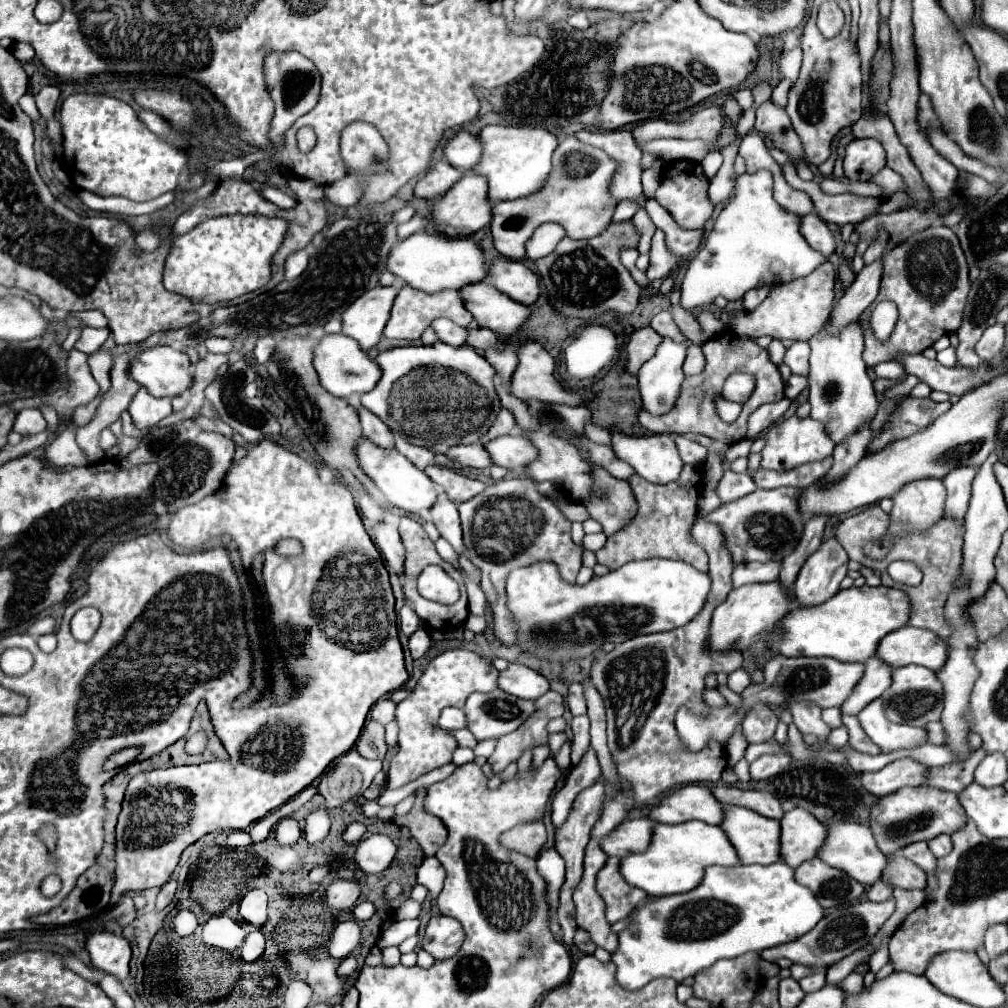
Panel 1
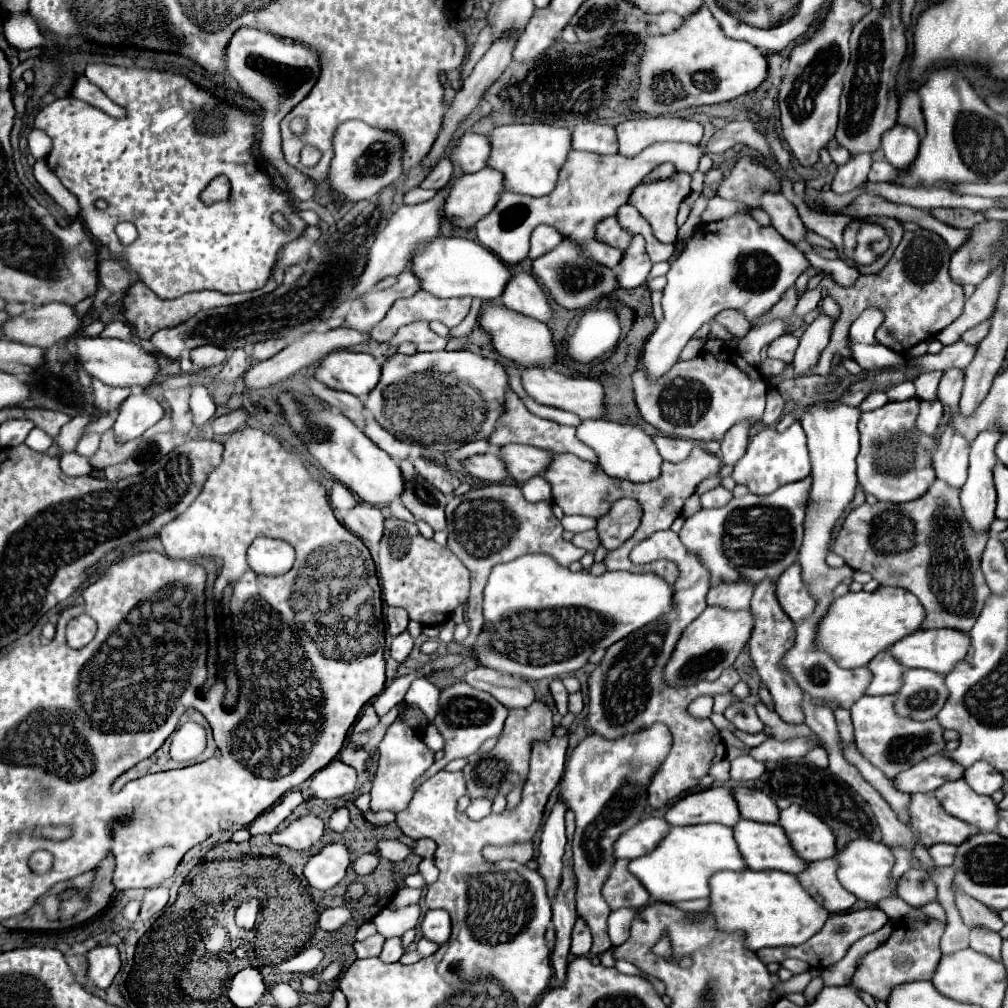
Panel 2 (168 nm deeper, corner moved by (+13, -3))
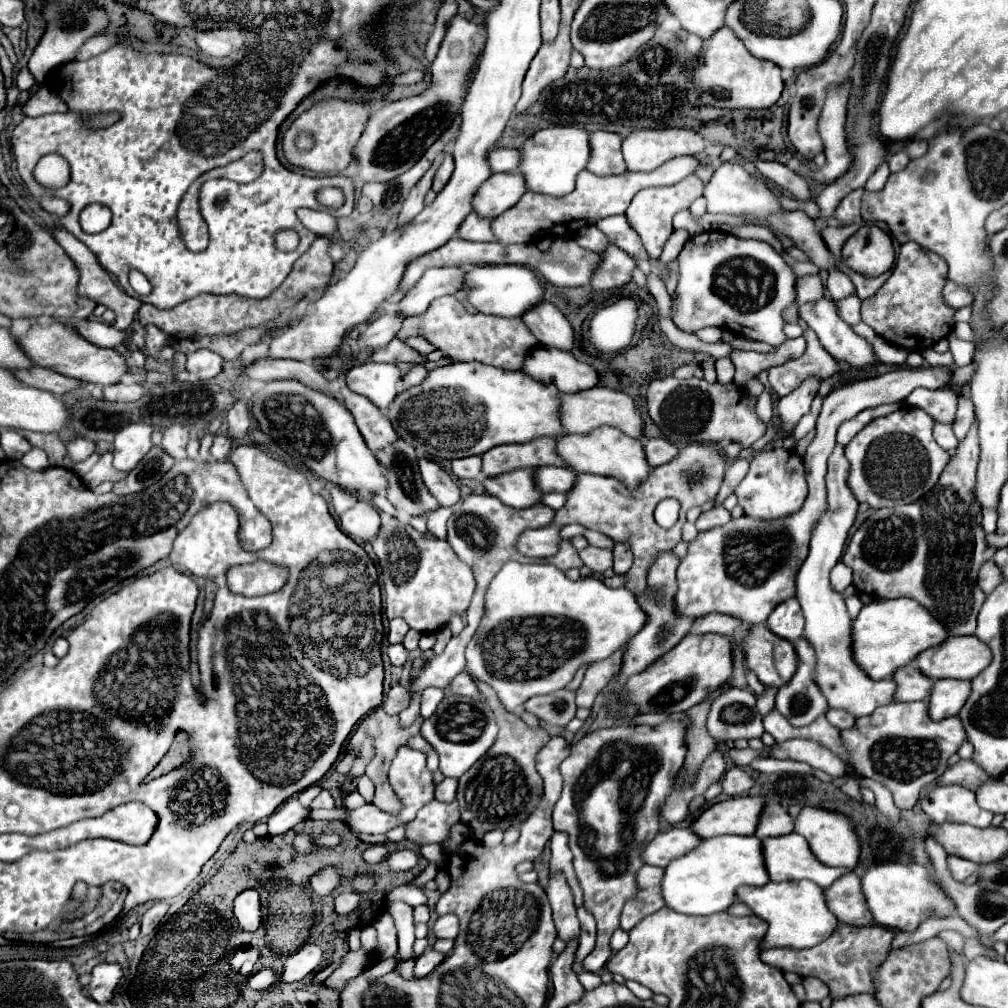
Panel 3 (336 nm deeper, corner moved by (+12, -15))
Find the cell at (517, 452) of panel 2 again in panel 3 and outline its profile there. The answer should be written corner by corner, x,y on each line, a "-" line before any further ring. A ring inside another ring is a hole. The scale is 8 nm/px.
541,466
533,470
533,480
541,492
567,492
575,482
575,472
569,468

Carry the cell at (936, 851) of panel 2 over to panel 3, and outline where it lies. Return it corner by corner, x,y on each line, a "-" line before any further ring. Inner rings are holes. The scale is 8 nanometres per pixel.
947,856
947,864
949,864
949,870
951,870
953,878
959,880
959,882
969,878
977,870
977,864
973,864
965,858
959,858
959,856

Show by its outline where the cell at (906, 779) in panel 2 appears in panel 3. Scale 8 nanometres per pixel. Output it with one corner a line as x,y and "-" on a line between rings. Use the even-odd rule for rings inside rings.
959,760
957,764
949,766
941,778
937,780
937,786
945,786
945,784
959,784
965,786
969,790
977,790
981,782
991,780
989,776
985,776
985,772
981,772
981,768
977,764
973,764
973,760

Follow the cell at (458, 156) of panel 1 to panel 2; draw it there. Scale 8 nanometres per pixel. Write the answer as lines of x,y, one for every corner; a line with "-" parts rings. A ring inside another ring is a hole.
466,132
452,152
452,164
462,172
478,172
488,164
490,140
488,136

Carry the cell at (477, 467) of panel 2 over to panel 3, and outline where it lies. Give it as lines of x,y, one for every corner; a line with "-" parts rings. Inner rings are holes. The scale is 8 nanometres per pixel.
529,468
511,470
495,478
483,478
481,484
489,494
513,508
529,508
541,500
541,492
537,490

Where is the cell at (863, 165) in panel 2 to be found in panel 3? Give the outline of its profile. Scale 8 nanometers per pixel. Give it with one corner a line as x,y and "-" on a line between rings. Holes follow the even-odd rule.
857,188
853,190
849,196
845,196
841,200
841,204
837,206
835,210
835,218
841,222
841,224
851,224
855,220
859,220
859,208
861,208
861,196
863,196
863,188

